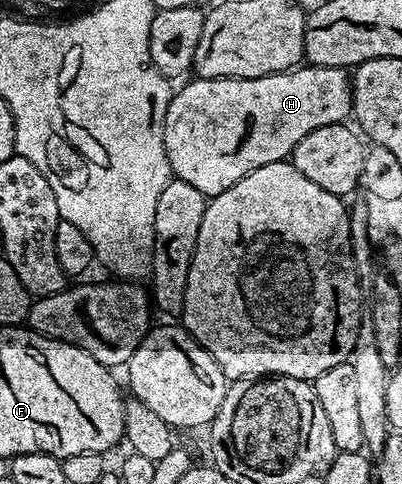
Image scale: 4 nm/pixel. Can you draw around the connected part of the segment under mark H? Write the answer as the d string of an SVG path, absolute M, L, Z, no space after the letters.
M302 64L283 74L259 78L195 77L193 81L170 99L162 125L164 152L168 156L171 175L192 184L192 188L207 196L232 188L232 184L256 172L256 168L264 168L264 164L287 161L296 144L300 144L308 132L328 124L345 123L354 108L352 78L341 66Z

